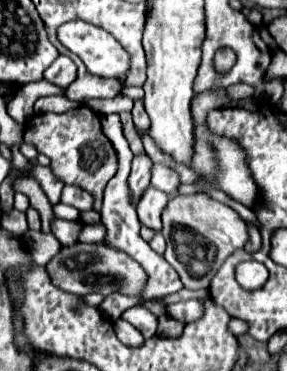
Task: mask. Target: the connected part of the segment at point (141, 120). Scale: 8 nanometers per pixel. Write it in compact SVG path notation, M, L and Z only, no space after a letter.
M137 100L131 112L133 112L133 122L135 122L137 132L139 132L139 134L145 134L145 132L149 130L149 116L147 116L147 112L145 112L145 108L143 108L143 102Z

